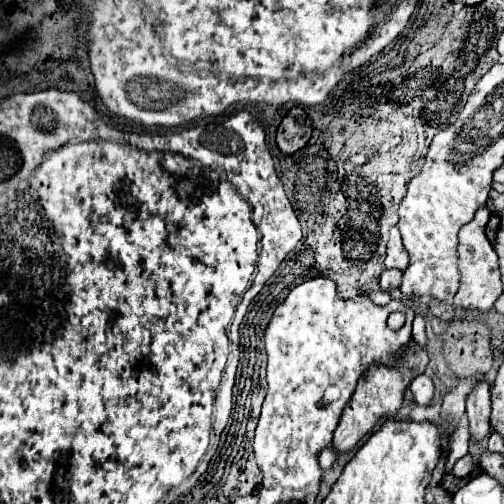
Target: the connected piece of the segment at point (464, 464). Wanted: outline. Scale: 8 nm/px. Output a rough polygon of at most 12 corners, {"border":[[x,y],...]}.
{"border":[[462,456],[454,466],[454,476],[466,478],[474,470],[472,456]]}

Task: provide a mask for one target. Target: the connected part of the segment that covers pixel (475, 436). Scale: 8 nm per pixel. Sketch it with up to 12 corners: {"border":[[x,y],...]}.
{"border":[[486,380],[470,392],[466,414],[470,442],[490,432],[490,386]]}

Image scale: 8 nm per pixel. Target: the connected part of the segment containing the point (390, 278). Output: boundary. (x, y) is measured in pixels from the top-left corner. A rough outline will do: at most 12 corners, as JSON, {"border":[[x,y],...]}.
{"border":[[384,270],[380,274],[380,290],[400,288],[402,272]]}

